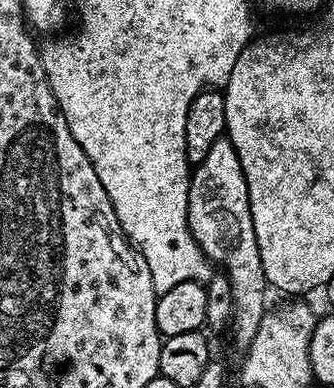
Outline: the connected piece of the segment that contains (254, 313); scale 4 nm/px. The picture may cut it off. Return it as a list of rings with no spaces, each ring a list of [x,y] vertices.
[[[227,136],[215,140],[205,159],[192,167],[187,220],[192,241],[197,241],[194,242],[196,249],[202,250],[210,263],[223,268],[224,274],[229,277],[233,293],[233,346],[237,355],[244,355],[249,350],[252,340],[255,340],[255,332],[259,332],[259,324],[267,312],[267,283],[251,220],[247,180],[243,176],[239,156]]]

